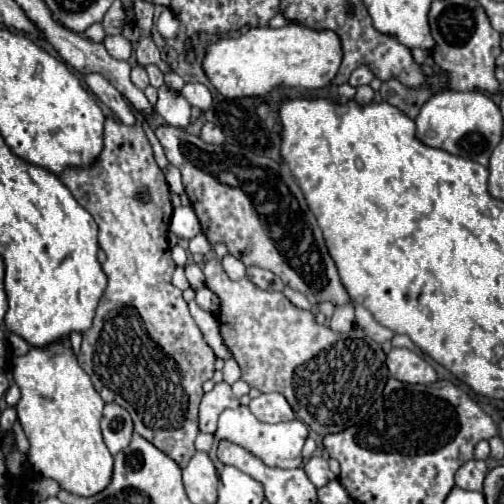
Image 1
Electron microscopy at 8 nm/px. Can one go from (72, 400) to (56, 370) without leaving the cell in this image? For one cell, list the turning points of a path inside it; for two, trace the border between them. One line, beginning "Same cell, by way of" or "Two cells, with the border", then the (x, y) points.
Same cell, by way of (64, 385)

